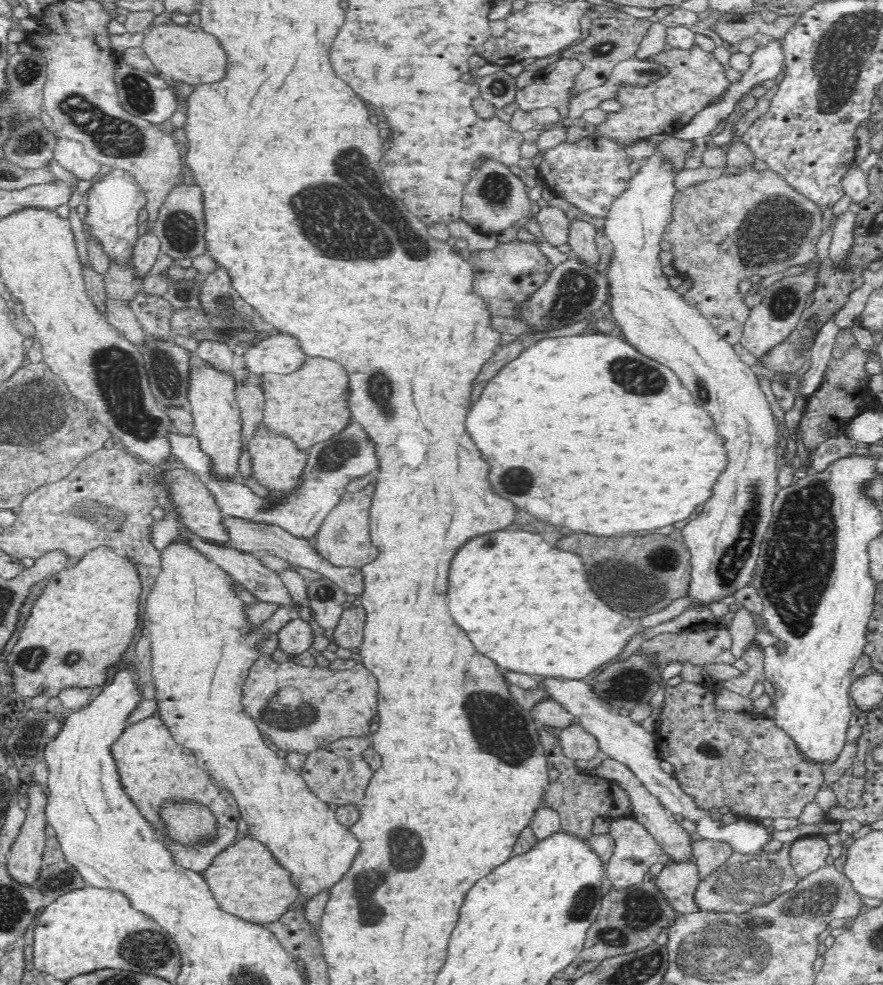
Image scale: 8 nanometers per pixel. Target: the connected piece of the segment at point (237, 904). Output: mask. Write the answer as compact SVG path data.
M250 836L238 837L230 846L222 848L201 870L201 875L220 910L252 924L264 926L277 919L297 897L286 871L266 847Z

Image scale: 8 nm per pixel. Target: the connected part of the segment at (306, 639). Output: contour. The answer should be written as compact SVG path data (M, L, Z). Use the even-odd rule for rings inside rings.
M293 617L288 624L278 628L276 649L291 655L301 653L312 643L312 633L316 628L301 619Z

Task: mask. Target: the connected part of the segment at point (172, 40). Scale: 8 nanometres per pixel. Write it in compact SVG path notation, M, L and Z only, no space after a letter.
M190 22L184 26L160 24L144 31L142 47L155 68L160 69L167 78L192 86L196 82L218 80L224 72L224 52L222 48L214 46L214 40L213 36L202 32L198 25Z

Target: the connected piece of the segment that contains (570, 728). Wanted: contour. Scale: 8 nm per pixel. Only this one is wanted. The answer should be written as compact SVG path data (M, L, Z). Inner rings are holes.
M572 720L556 730L562 752L573 760L590 759L600 753L596 735L588 731L578 720Z

